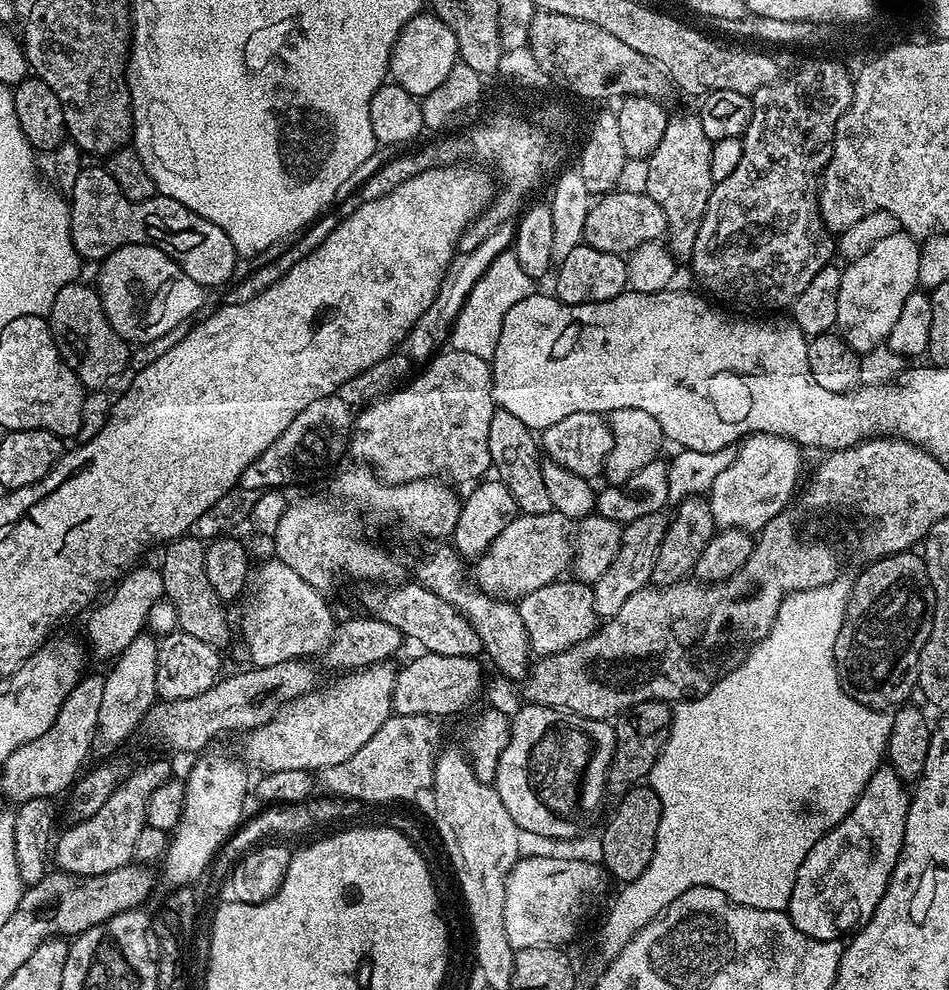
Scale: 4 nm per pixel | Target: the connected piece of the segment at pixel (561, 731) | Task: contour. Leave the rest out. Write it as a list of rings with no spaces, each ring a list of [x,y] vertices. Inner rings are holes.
[[[525,703],[511,717],[510,742],[498,758],[494,787],[502,806],[510,810],[510,818],[521,833],[549,836],[552,840],[568,840],[584,828],[584,823],[600,808],[608,787],[608,767],[616,753],[616,729],[607,720],[582,718],[563,708],[548,708],[544,704]]]

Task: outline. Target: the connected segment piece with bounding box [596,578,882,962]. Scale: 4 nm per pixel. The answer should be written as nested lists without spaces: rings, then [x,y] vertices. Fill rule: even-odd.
[[[837,578],[831,584],[818,586],[801,592],[791,592],[782,602],[778,610],[778,618],[764,638],[752,647],[747,658],[733,668],[731,672],[724,673],[719,680],[704,696],[685,698],[672,708],[672,729],[668,735],[666,746],[662,754],[654,762],[652,773],[646,777],[647,783],[658,794],[658,802],[662,802],[662,818],[658,822],[658,834],[654,842],[654,856],[650,858],[650,866],[642,870],[642,874],[636,880],[627,881],[624,888],[616,896],[604,925],[600,928],[600,949],[596,956],[601,962],[607,962],[618,958],[620,949],[642,930],[654,917],[660,916],[682,894],[686,894],[688,888],[694,886],[710,886],[714,890],[722,890],[734,902],[742,906],[754,906],[758,910],[785,911],[790,902],[790,894],[794,890],[794,878],[798,874],[798,866],[810,854],[814,842],[818,842],[838,822],[850,814],[850,810],[856,804],[856,799],[862,794],[866,782],[876,773],[882,764],[882,744],[876,740],[868,740],[868,716],[869,709],[863,706],[840,684],[840,675],[836,673],[836,659],[834,658],[834,642],[838,642],[838,634],[842,630],[842,622],[848,605],[850,591],[849,581]]]

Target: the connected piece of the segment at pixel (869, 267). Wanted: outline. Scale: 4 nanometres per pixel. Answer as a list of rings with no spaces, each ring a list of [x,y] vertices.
[[[898,230],[890,238],[882,238],[872,249],[866,250],[862,258],[851,261],[840,273],[842,286],[838,286],[838,318],[835,331],[858,354],[863,354],[881,347],[887,341],[894,322],[912,292],[918,288],[918,262],[920,261],[920,244],[917,237]]]

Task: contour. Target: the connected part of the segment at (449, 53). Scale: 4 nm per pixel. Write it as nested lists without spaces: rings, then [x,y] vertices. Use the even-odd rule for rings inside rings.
[[[435,14],[416,16],[398,34],[392,47],[392,57],[388,63],[391,79],[402,86],[412,96],[422,98],[430,94],[430,90],[438,90],[446,76],[458,63],[460,51],[458,38],[454,38],[454,30],[442,22]]]

